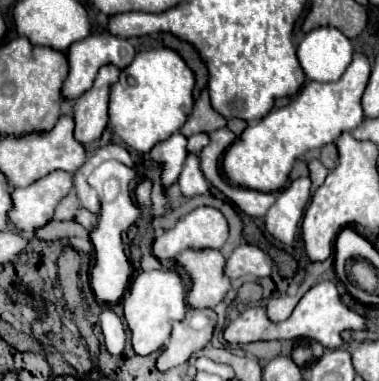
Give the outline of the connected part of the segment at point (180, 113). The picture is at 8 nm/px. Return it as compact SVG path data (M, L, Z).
M152 48L138 52L134 62L120 72L118 82L110 86L110 128L136 152L148 152L186 122L194 106L194 82L192 70L174 50Z

